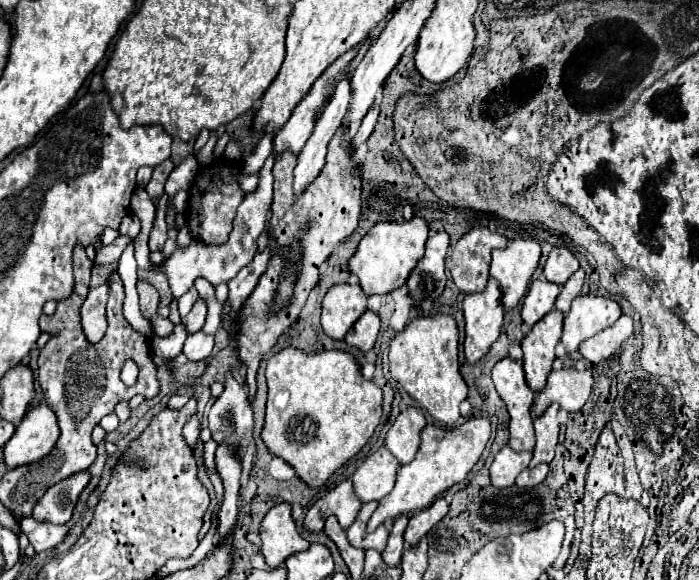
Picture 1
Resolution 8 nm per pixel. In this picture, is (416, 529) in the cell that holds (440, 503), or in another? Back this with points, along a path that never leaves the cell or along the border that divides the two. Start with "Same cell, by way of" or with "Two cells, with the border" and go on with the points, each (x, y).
Same cell, by way of (427, 523)

